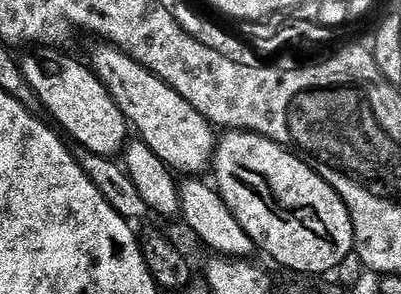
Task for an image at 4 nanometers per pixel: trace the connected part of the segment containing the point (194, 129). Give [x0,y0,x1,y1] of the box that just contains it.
[89,43,217,173]

